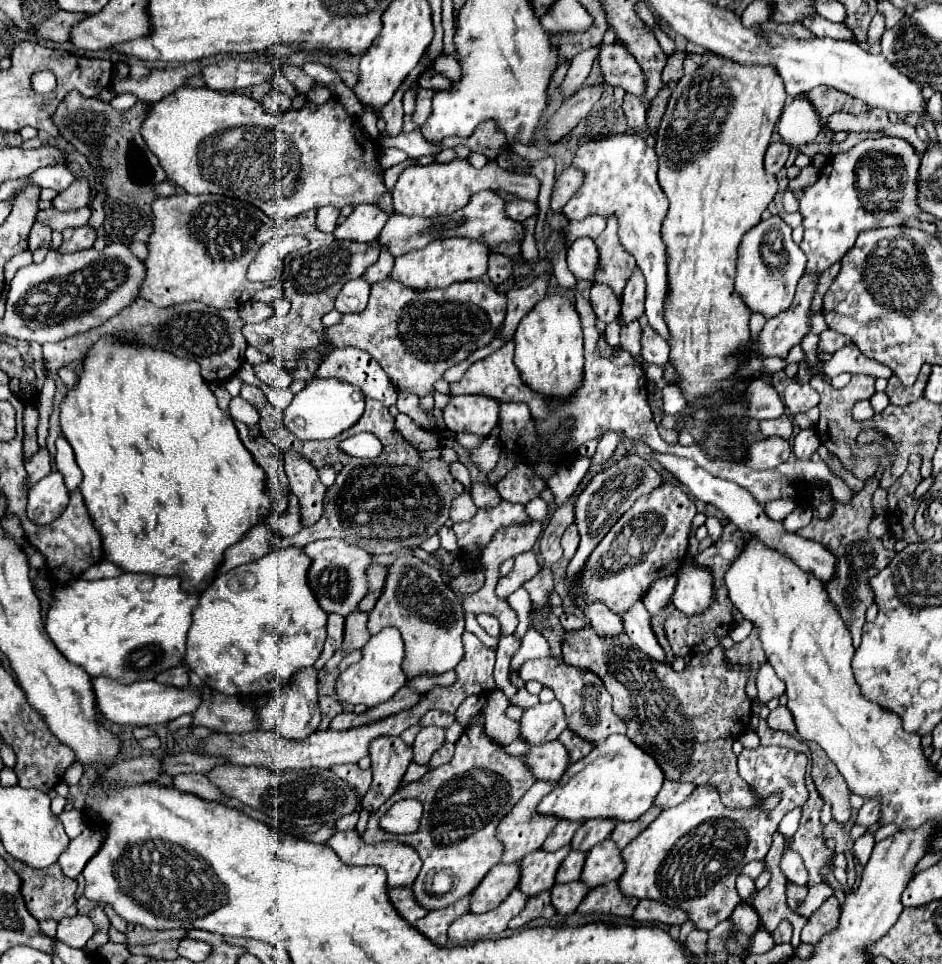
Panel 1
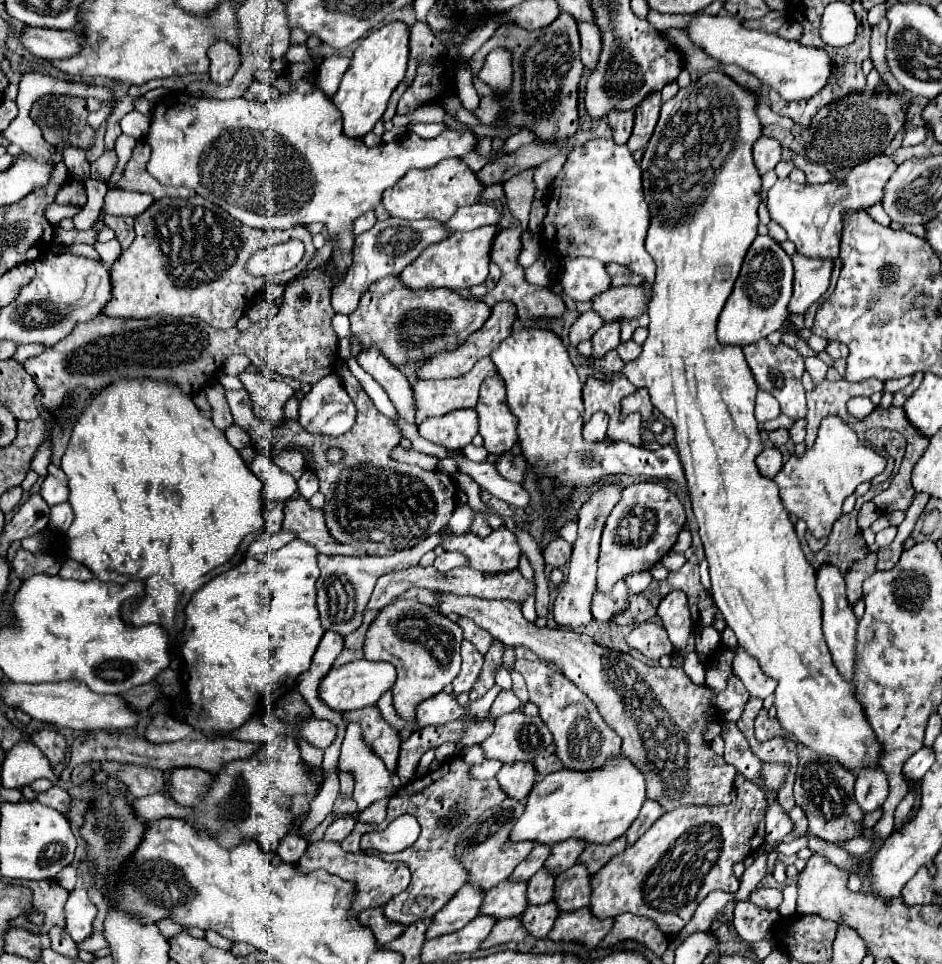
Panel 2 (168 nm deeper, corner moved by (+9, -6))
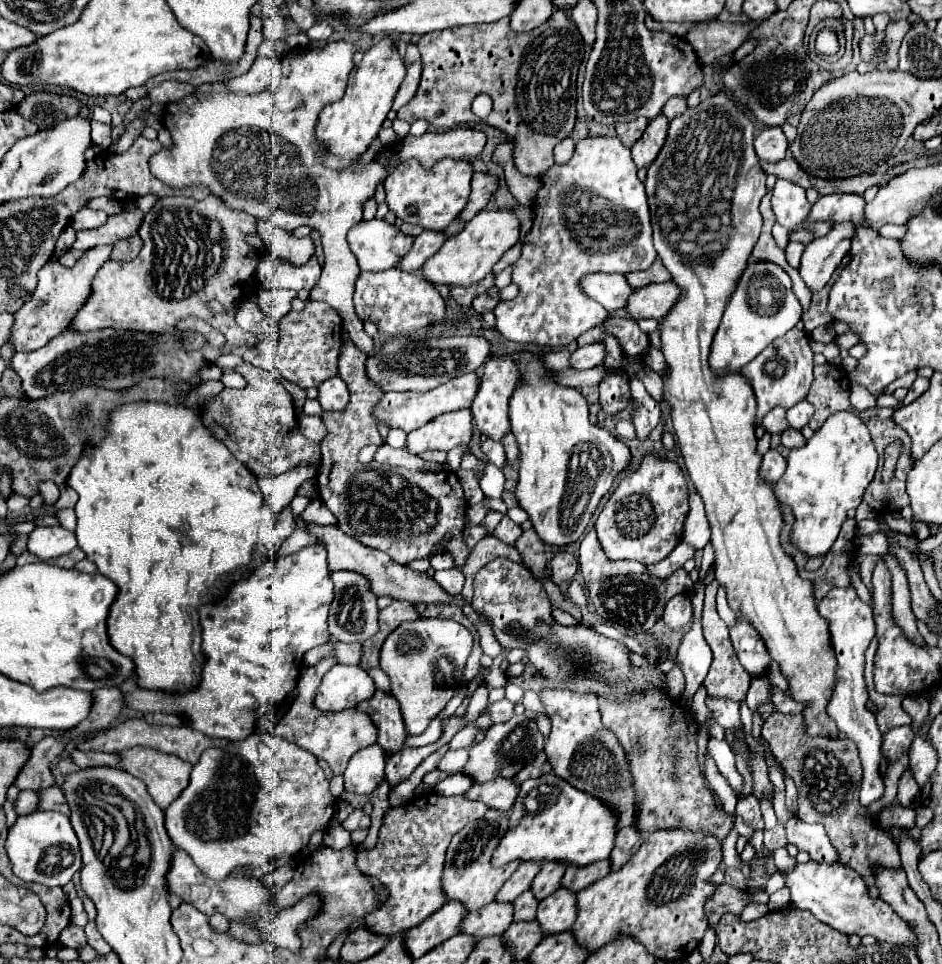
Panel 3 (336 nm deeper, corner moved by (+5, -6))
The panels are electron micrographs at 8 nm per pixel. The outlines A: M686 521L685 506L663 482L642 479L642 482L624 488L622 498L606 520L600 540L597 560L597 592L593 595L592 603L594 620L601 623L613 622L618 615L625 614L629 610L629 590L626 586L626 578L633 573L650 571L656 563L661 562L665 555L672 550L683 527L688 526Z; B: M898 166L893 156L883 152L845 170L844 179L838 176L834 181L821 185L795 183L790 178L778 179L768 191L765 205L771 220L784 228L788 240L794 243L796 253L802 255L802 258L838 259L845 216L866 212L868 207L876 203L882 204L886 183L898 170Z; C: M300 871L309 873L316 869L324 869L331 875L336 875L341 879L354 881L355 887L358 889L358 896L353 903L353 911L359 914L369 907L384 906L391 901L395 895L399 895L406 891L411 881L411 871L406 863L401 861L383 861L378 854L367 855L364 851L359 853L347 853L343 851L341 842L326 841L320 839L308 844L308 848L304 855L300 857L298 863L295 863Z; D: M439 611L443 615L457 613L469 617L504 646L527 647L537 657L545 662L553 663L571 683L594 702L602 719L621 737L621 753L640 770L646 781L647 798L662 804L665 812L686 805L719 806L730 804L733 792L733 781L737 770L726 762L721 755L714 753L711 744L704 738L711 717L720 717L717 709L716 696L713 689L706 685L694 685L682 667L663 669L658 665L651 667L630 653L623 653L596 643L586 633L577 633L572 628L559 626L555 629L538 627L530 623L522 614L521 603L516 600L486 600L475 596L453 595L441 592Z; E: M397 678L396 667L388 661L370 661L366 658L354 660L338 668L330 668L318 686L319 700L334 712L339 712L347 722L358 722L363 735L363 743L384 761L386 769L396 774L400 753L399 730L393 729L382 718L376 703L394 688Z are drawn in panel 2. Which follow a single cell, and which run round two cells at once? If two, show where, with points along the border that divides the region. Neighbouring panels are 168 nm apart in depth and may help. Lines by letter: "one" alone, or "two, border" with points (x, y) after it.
A: two, border (624, 580), (621, 579), (607, 593), (597, 592)
B: one
C: one
D: one
E: two, border (375, 706), (365, 706), (360, 709), (345, 711), (341, 714)

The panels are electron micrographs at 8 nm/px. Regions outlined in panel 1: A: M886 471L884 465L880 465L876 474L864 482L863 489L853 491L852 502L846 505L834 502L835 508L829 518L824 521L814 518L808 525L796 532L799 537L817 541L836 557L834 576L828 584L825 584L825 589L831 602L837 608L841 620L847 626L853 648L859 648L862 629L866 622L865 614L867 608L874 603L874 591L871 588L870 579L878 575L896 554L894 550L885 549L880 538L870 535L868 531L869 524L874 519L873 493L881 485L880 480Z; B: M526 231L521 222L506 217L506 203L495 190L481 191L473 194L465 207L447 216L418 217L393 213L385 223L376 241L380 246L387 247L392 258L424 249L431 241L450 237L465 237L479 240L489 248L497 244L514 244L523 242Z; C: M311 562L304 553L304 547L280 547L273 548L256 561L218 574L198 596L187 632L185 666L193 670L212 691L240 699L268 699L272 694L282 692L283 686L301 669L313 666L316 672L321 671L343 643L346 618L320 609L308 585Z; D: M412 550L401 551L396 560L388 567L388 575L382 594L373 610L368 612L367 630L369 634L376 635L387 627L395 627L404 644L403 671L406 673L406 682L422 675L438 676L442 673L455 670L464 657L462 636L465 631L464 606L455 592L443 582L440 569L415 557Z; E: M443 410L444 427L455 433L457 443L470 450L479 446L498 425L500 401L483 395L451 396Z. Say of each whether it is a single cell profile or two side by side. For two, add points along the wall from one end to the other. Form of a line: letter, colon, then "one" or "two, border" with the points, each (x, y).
A: one
B: one
C: two, border (328, 614), (323, 647), (316, 661), (311, 665)
D: one
E: two, border (456, 434), (465, 431), (479, 435), (482, 438)

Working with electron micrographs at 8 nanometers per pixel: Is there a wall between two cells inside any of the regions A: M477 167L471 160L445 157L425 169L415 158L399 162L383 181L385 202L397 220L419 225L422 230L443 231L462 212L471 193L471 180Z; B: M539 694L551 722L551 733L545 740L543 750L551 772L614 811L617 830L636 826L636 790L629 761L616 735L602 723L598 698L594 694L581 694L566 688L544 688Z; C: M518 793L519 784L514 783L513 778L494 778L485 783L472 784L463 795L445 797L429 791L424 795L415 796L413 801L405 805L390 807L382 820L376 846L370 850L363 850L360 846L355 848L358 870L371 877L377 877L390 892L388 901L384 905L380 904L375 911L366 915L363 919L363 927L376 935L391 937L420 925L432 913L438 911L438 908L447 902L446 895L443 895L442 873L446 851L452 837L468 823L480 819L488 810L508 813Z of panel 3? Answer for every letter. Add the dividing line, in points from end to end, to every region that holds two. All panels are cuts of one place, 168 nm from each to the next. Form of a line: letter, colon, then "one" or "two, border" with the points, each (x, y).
A: one
B: one
C: two, border (463, 794), (466, 798), (481, 801), (489, 809)

